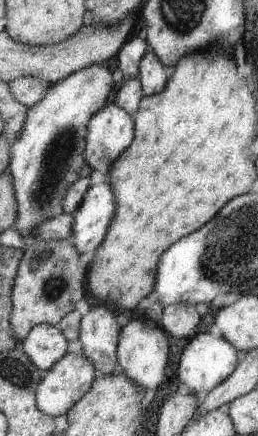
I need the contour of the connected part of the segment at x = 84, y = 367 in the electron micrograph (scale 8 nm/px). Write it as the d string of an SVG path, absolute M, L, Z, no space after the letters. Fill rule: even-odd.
M79 348L70 349L38 385L38 408L50 416L66 414L90 391L93 379L93 363Z

